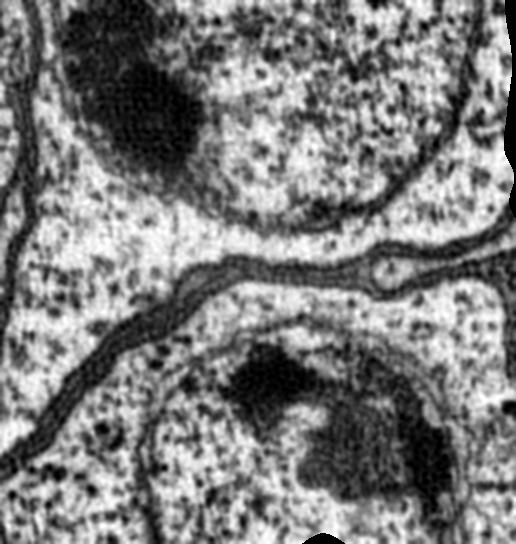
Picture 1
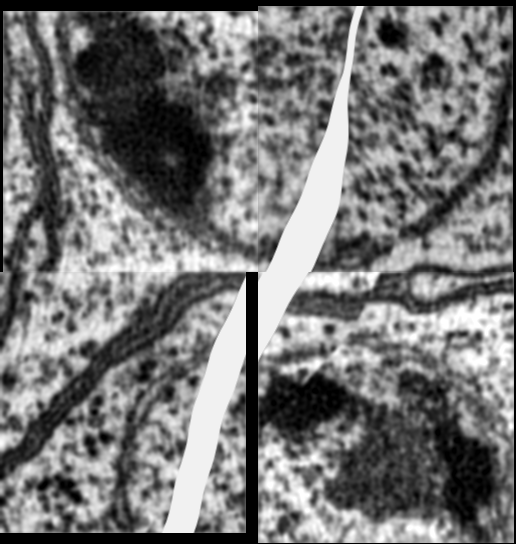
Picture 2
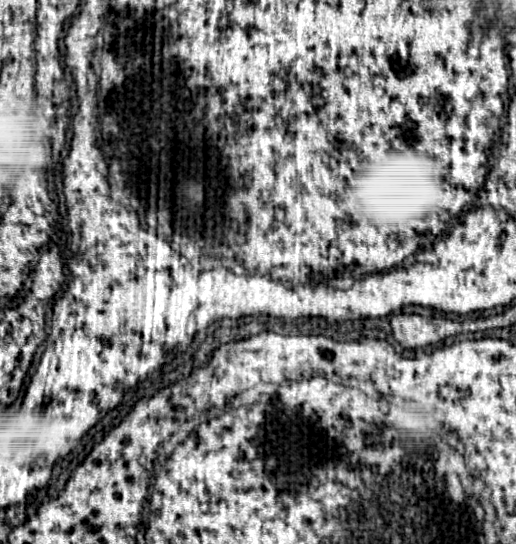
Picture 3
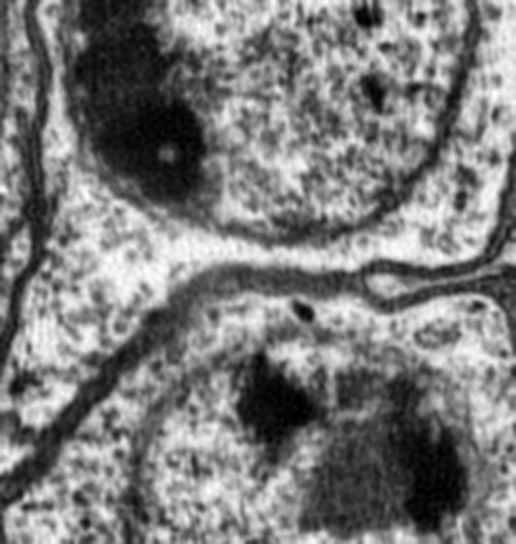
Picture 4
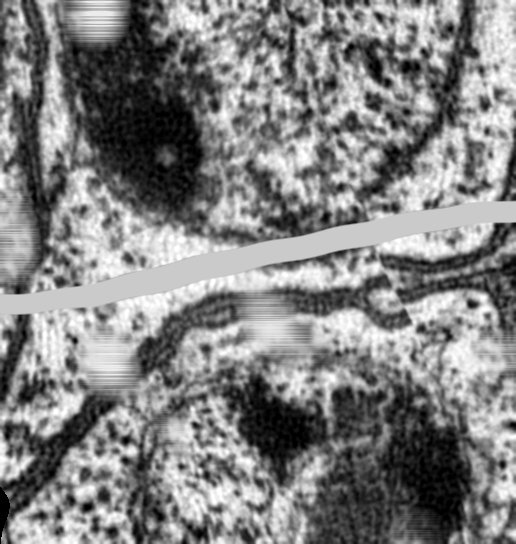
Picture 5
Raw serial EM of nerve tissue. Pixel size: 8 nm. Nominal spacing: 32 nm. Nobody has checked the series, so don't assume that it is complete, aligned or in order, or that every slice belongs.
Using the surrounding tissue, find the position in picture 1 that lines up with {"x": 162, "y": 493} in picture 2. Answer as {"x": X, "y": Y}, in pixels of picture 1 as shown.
{"x": 182, "y": 480}

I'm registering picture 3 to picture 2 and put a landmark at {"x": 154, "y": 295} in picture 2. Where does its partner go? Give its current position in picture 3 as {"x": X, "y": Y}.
{"x": 188, "y": 339}

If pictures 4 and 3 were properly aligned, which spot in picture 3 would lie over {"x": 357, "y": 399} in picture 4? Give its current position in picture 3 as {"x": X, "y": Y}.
{"x": 380, "y": 445}

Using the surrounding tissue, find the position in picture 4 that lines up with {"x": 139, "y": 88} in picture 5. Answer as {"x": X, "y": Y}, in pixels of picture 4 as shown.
{"x": 145, "y": 96}

